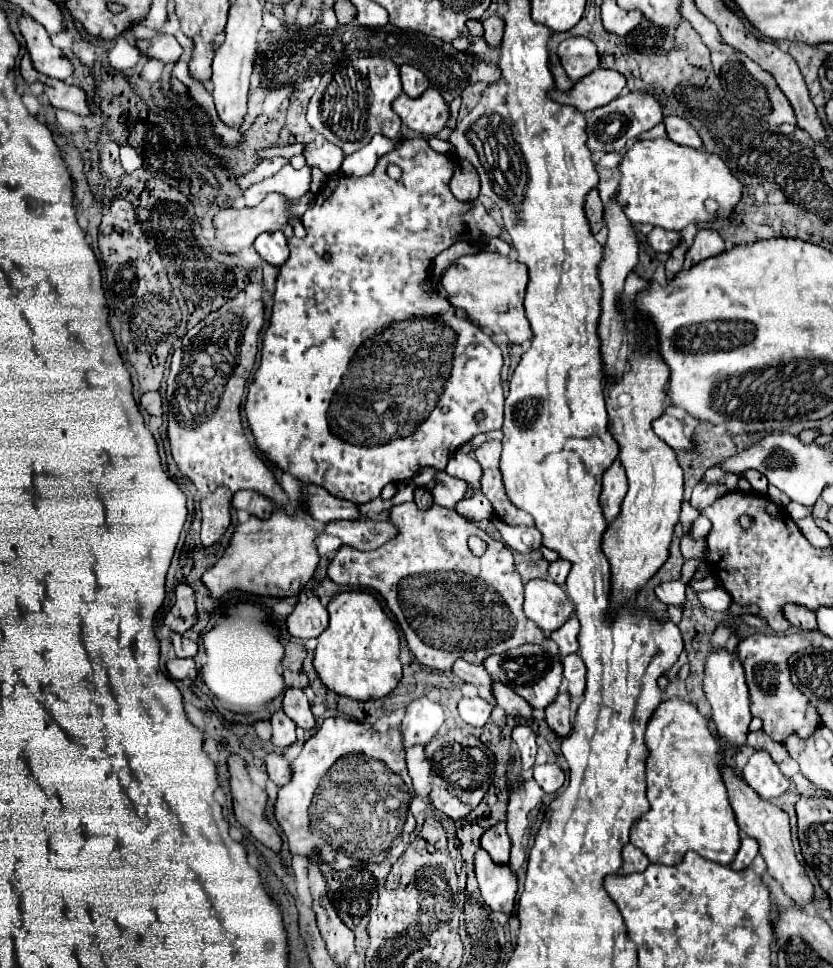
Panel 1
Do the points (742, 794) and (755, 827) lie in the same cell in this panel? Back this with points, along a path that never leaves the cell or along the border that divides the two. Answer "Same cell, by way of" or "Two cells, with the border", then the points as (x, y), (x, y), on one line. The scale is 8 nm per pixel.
Same cell, by way of (749, 810)

